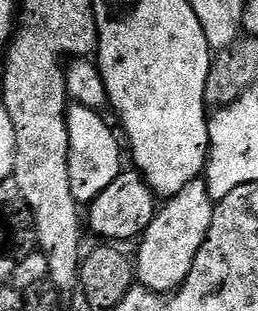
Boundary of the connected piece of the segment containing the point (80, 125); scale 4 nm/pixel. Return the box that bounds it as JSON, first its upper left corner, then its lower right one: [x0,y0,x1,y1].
[66,104,124,204]

